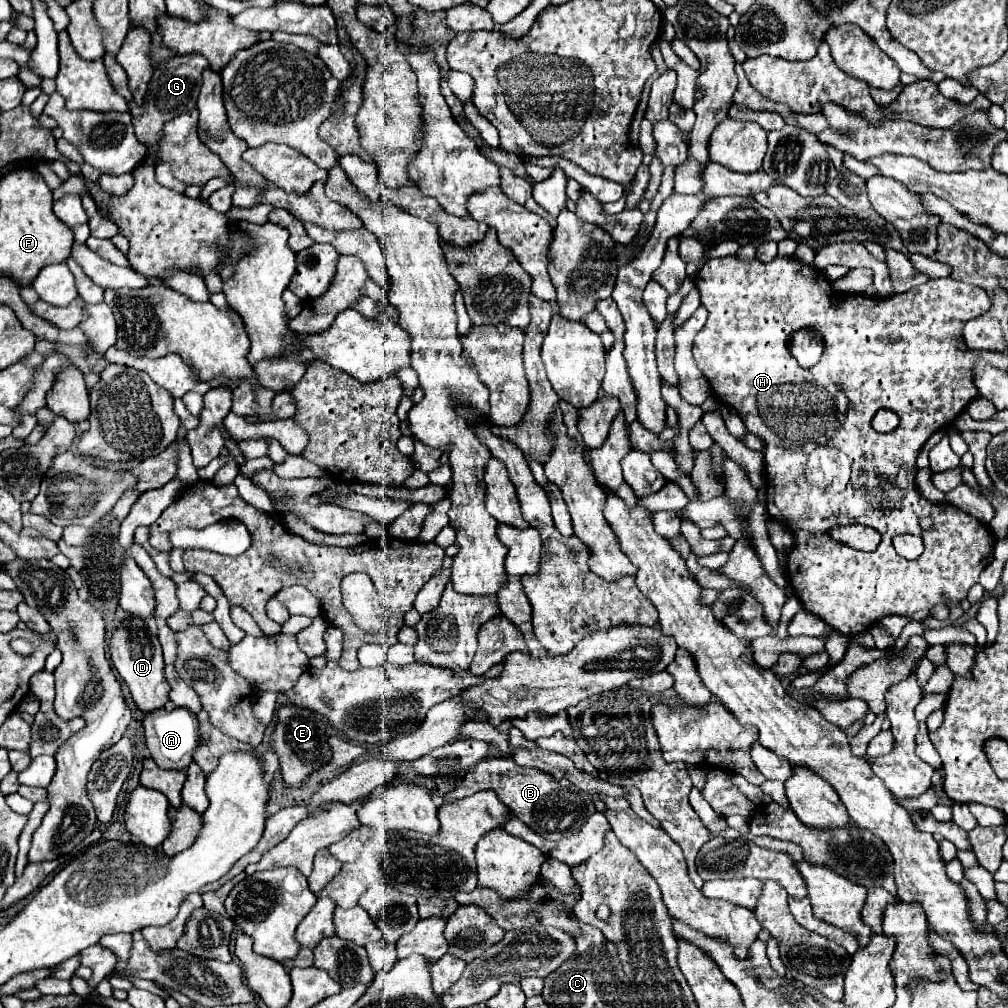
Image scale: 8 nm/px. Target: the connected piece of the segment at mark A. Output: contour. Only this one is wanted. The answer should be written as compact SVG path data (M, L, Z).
M159 708L143 718L145 726L145 746L151 752L151 758L157 762L157 766L165 770L187 770L187 766L193 762L193 750L197 748L199 740L199 722L195 714L191 714L187 708Z

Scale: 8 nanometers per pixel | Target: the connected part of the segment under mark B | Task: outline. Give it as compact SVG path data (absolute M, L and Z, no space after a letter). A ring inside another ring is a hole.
M511 758L481 760L463 776L463 780L451 792L443 794L441 804L461 800L481 790L493 790L519 820L523 820L531 830L535 830L539 836L547 840L561 840L577 834L577 830L585 824L585 818L595 814L595 802L591 794L579 790L569 780L553 780L549 778L549 774L537 768L517 766Z

